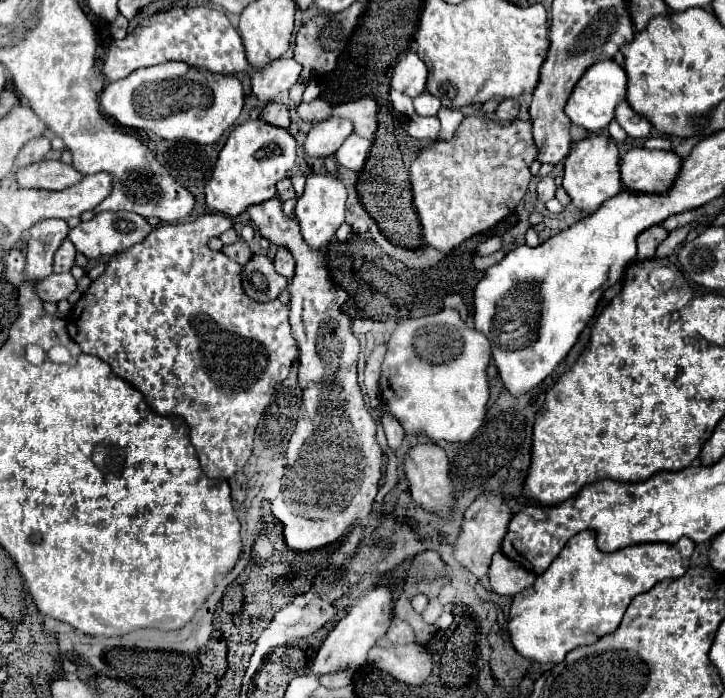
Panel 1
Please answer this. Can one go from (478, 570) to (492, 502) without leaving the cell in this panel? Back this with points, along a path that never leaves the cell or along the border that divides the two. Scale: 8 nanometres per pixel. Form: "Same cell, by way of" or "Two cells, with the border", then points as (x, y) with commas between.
Same cell, by way of (482, 536)

